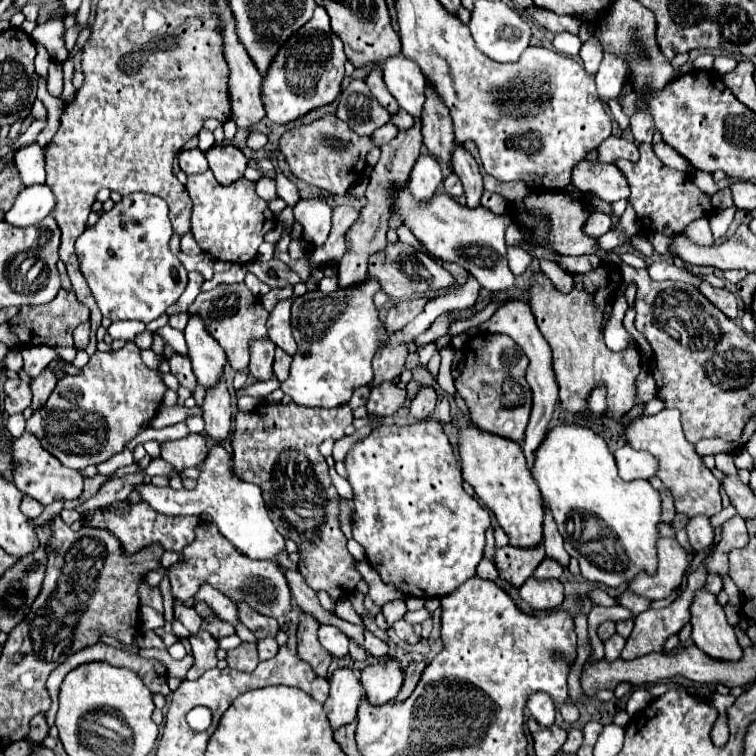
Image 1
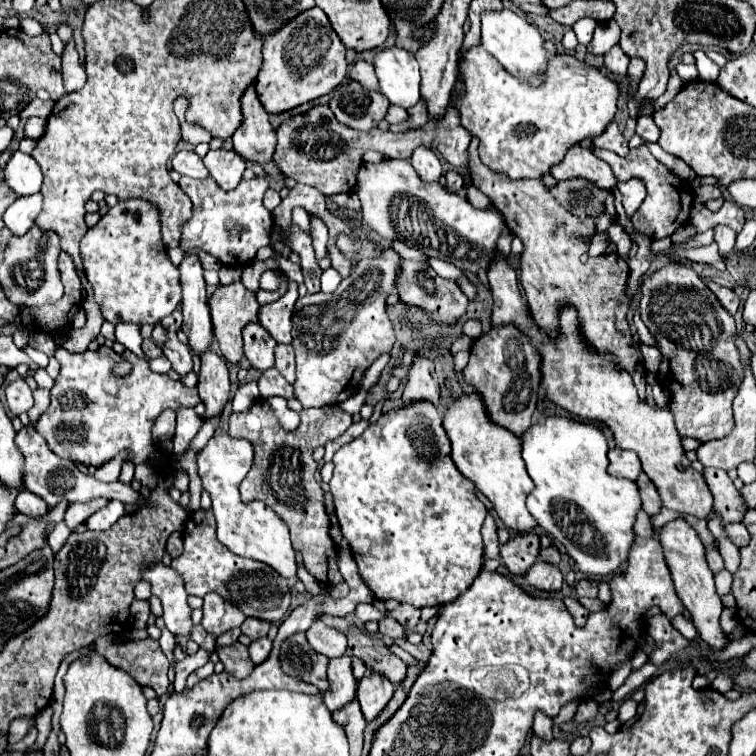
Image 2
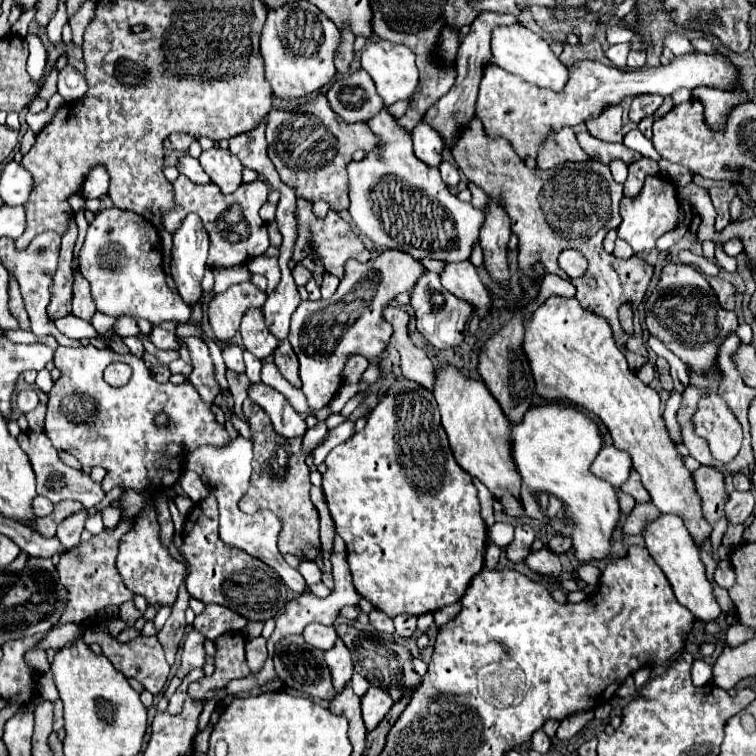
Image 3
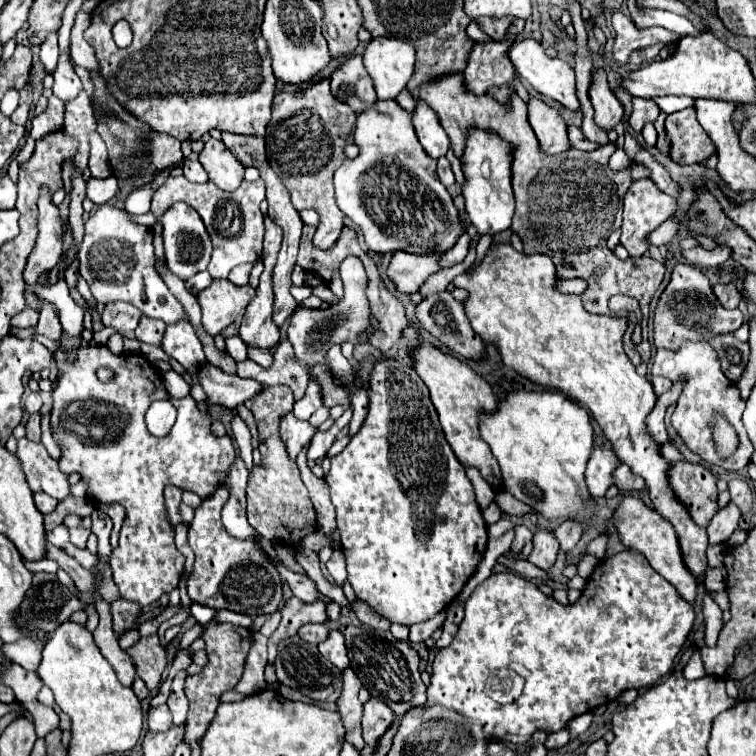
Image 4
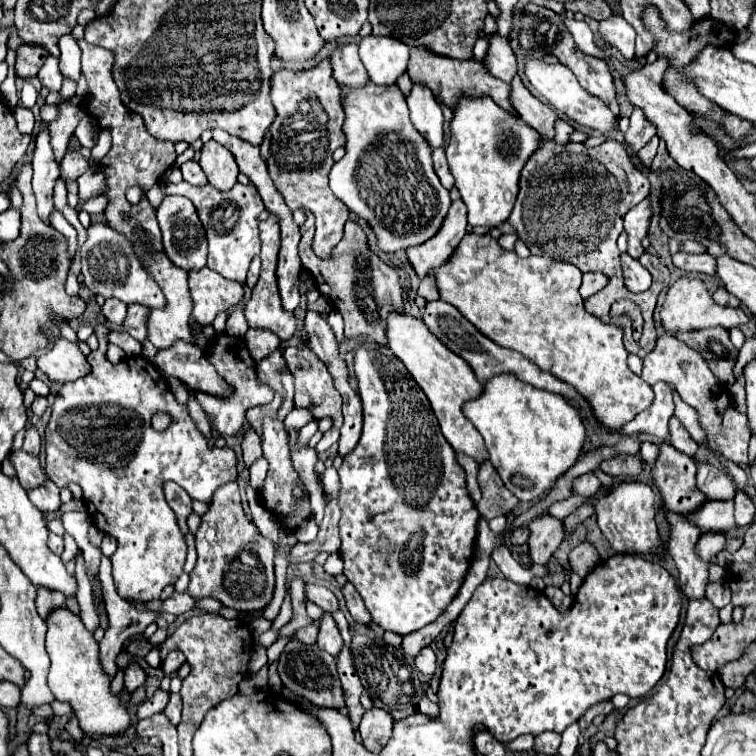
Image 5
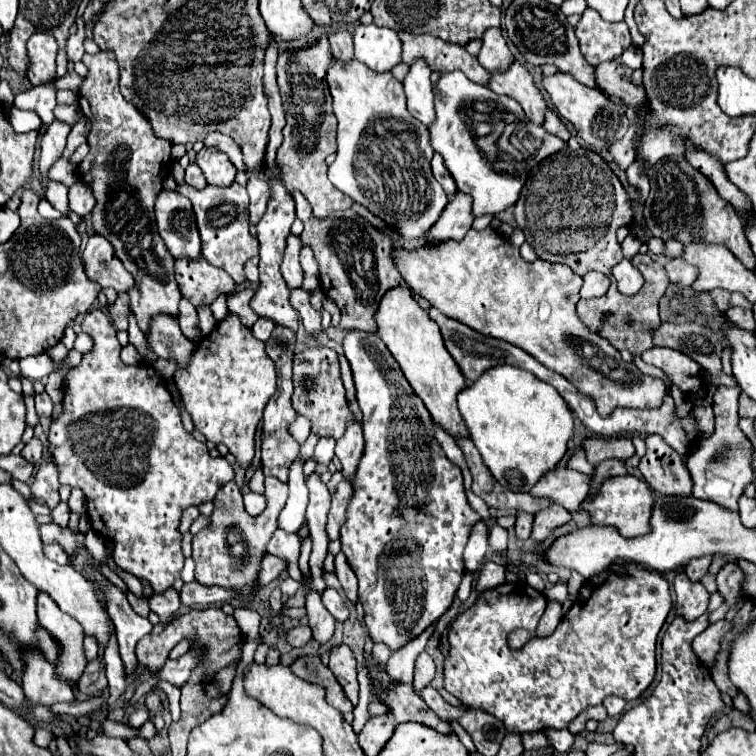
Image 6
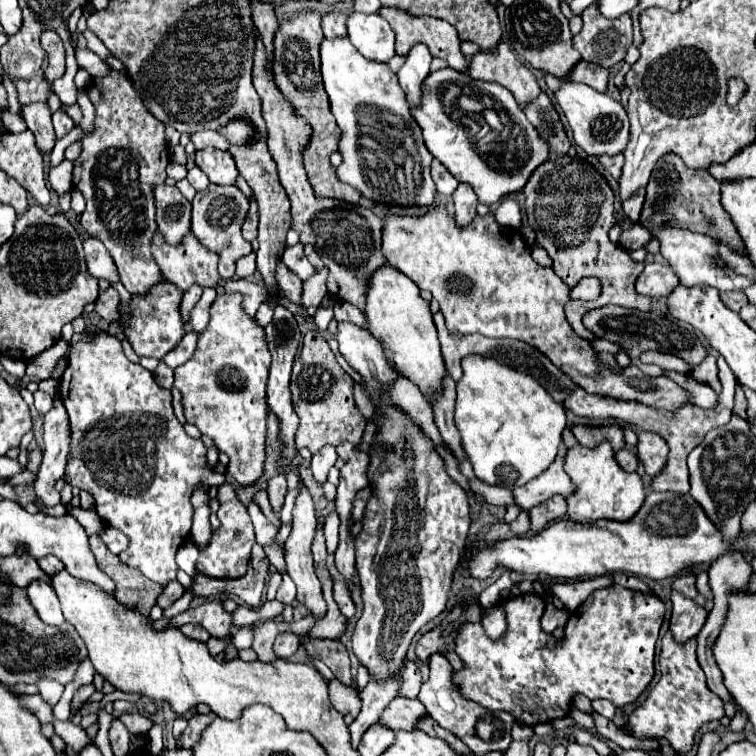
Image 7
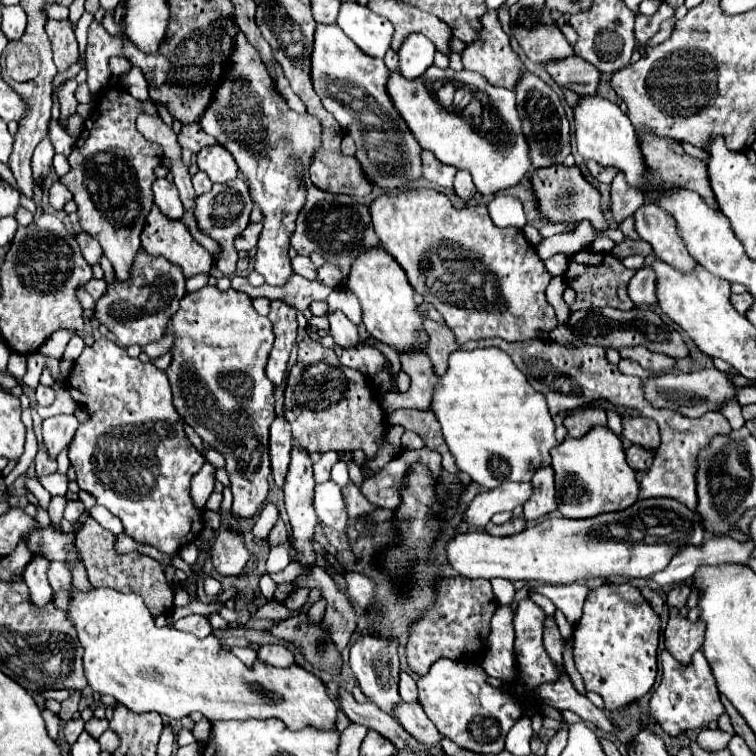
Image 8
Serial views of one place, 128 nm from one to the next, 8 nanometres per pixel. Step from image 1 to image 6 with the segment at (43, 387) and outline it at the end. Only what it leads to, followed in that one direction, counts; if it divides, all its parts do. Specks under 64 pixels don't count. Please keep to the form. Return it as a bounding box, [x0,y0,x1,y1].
[22,438,42,464]

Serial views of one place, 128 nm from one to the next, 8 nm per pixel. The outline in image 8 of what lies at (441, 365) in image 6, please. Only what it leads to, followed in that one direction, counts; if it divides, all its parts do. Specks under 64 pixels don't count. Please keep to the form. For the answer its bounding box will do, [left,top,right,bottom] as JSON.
[346,248,426,348]

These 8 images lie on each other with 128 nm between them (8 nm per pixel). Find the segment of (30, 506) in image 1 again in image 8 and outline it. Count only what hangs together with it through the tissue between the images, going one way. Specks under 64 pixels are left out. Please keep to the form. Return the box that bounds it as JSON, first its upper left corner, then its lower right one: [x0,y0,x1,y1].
[42,414,76,528]

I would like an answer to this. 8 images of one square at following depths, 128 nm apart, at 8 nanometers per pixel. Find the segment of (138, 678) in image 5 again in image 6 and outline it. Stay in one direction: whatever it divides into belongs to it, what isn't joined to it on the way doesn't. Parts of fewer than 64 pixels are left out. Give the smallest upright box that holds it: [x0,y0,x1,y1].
[92,564,152,674]

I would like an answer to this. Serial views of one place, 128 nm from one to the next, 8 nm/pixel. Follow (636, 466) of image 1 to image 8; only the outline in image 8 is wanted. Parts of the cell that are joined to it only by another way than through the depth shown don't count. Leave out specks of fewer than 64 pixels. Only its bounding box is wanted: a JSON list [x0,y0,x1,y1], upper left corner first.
[462,482,530,528]

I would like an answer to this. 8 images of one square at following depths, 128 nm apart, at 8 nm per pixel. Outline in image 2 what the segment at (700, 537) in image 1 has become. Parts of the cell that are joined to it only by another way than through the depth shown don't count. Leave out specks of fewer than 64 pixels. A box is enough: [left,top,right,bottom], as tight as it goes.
[658,518,726,648]

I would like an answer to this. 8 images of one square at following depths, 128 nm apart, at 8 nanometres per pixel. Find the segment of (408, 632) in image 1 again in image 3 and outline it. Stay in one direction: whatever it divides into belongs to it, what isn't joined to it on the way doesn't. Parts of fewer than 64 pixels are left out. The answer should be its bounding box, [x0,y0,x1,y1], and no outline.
[368,610,394,634]

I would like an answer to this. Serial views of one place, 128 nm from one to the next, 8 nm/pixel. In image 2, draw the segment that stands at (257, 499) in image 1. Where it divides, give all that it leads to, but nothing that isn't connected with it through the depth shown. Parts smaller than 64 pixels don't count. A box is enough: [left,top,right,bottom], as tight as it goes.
[16,426,298,582]

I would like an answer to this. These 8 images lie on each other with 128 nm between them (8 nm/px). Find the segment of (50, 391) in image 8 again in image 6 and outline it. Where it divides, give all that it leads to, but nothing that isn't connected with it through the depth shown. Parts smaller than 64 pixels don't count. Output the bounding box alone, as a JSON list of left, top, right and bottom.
[34,392,54,416]

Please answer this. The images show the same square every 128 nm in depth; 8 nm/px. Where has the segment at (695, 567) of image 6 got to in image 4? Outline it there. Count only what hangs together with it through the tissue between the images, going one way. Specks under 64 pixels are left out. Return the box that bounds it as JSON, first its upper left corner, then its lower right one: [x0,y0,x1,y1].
[706,504,740,546]

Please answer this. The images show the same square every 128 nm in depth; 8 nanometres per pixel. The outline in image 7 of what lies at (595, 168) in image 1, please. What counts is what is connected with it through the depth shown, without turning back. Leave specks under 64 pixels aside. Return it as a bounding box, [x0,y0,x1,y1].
[468,40,540,104]

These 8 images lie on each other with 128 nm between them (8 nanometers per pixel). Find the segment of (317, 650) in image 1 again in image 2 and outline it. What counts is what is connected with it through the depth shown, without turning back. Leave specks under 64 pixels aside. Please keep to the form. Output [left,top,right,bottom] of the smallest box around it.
[280,632,328,692]

